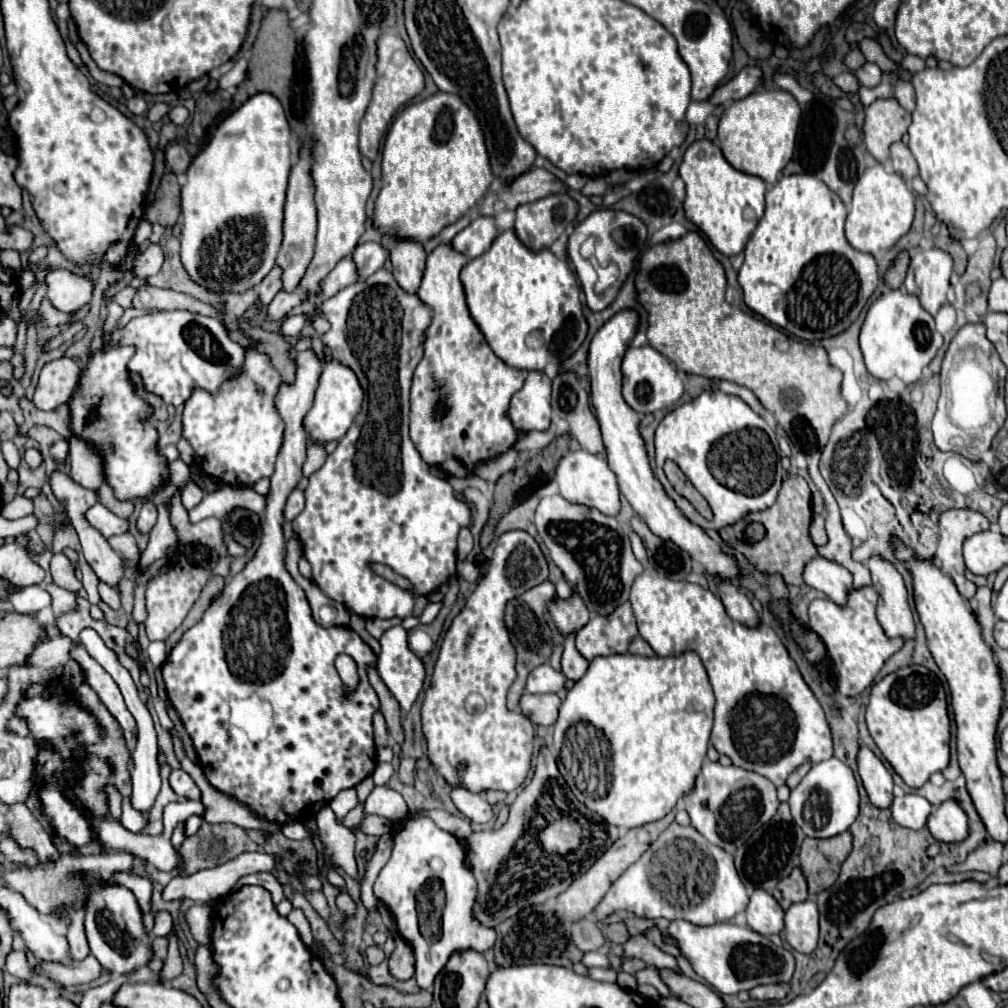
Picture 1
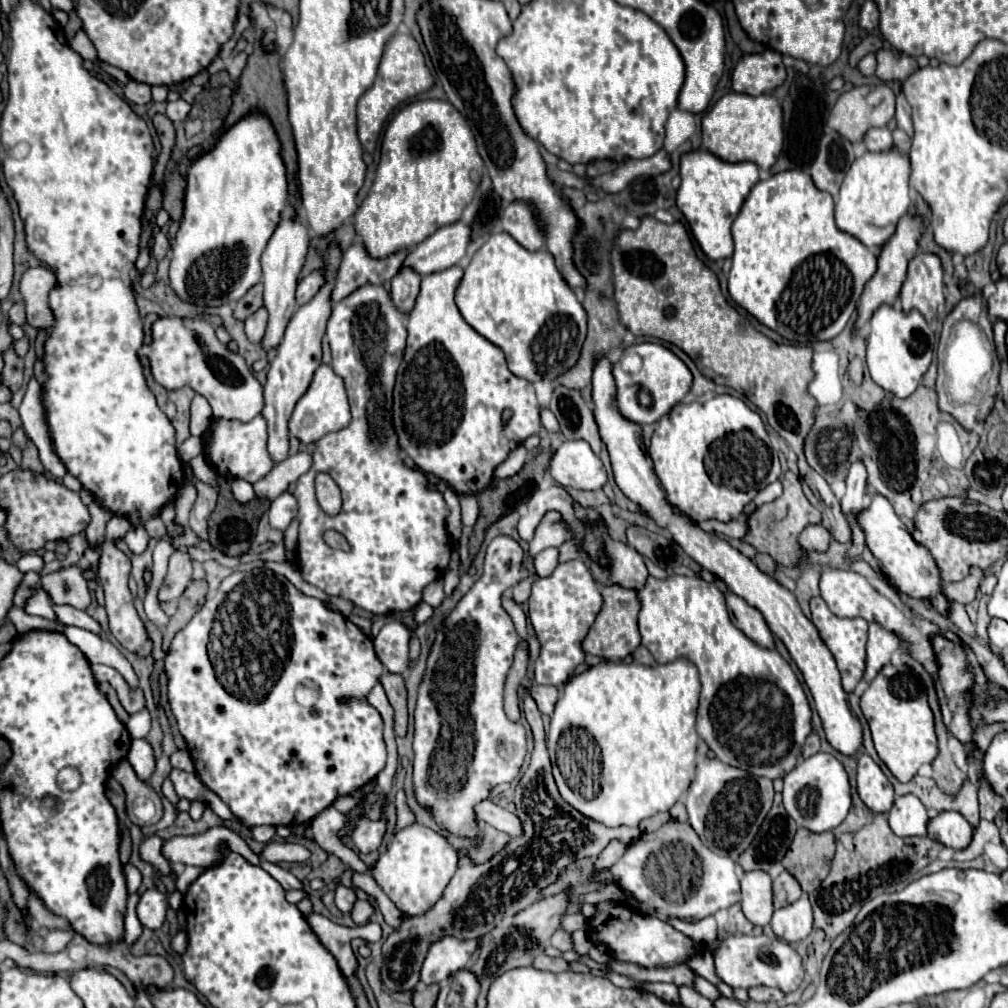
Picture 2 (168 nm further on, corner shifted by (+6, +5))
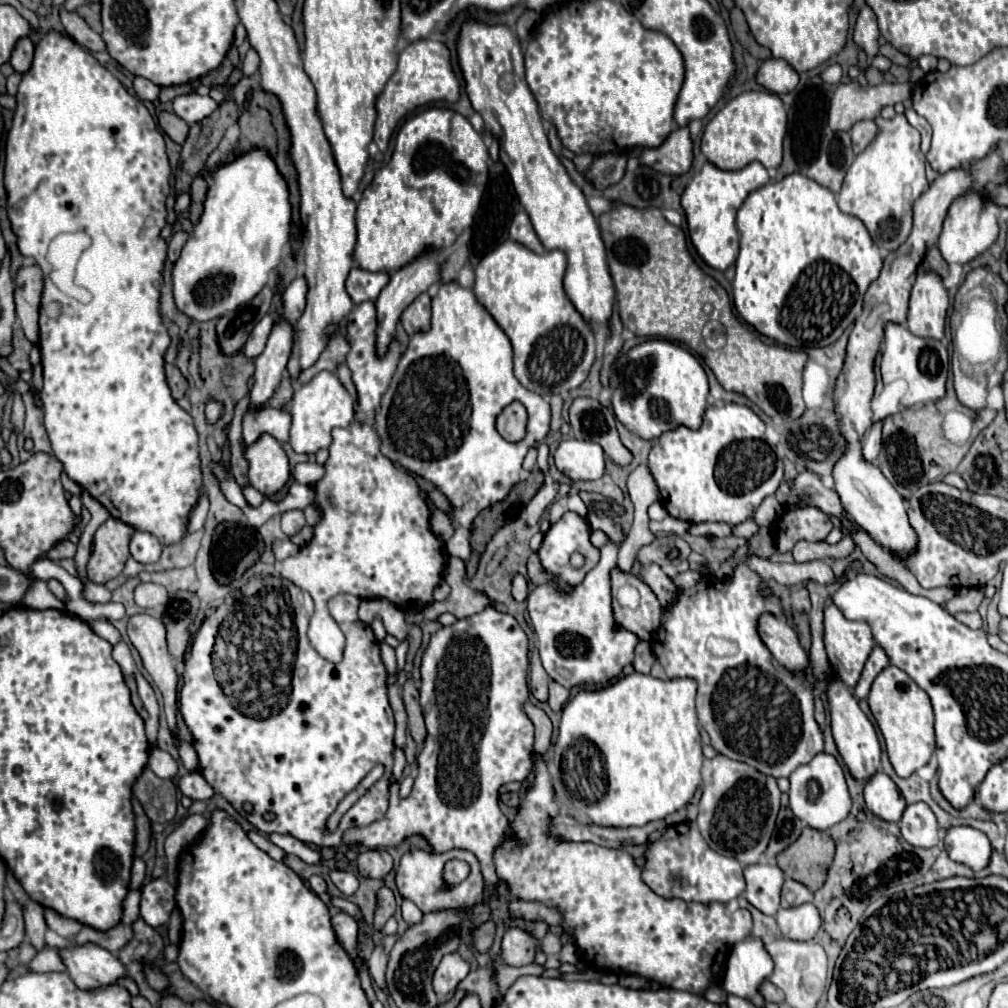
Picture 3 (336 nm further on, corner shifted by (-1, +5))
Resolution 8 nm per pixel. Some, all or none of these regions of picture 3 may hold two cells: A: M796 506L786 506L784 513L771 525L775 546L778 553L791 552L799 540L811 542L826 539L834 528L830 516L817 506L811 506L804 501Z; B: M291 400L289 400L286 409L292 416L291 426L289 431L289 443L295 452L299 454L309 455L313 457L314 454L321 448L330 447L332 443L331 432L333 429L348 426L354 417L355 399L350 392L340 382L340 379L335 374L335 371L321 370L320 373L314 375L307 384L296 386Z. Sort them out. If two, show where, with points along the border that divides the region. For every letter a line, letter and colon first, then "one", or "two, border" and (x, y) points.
A: one
B: one

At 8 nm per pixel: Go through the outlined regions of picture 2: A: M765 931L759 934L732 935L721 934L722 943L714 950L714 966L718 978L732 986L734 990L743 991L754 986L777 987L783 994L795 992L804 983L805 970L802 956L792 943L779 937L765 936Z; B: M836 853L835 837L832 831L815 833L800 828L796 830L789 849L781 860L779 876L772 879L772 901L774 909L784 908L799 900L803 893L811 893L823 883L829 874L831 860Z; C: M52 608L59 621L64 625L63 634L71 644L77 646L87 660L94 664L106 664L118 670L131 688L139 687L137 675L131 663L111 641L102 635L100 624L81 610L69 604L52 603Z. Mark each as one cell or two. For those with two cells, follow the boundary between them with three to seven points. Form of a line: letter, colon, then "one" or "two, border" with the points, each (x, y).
A: one
B: two, border (782, 869), (798, 883), (803, 892)
C: two, border (64, 625), (77, 625), (101, 635)

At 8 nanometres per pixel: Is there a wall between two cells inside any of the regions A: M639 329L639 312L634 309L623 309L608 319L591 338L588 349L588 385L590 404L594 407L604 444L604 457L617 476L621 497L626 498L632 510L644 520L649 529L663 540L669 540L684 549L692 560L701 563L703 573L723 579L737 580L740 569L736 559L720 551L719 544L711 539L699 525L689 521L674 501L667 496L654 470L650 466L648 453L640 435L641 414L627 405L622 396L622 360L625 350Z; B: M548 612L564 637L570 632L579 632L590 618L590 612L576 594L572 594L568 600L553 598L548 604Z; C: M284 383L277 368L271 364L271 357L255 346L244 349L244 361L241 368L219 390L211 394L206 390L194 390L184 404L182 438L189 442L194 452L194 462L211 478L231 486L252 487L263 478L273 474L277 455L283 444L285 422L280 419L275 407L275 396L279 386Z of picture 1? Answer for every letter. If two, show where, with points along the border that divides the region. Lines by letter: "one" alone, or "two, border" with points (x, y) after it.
A: one
B: one
C: one

